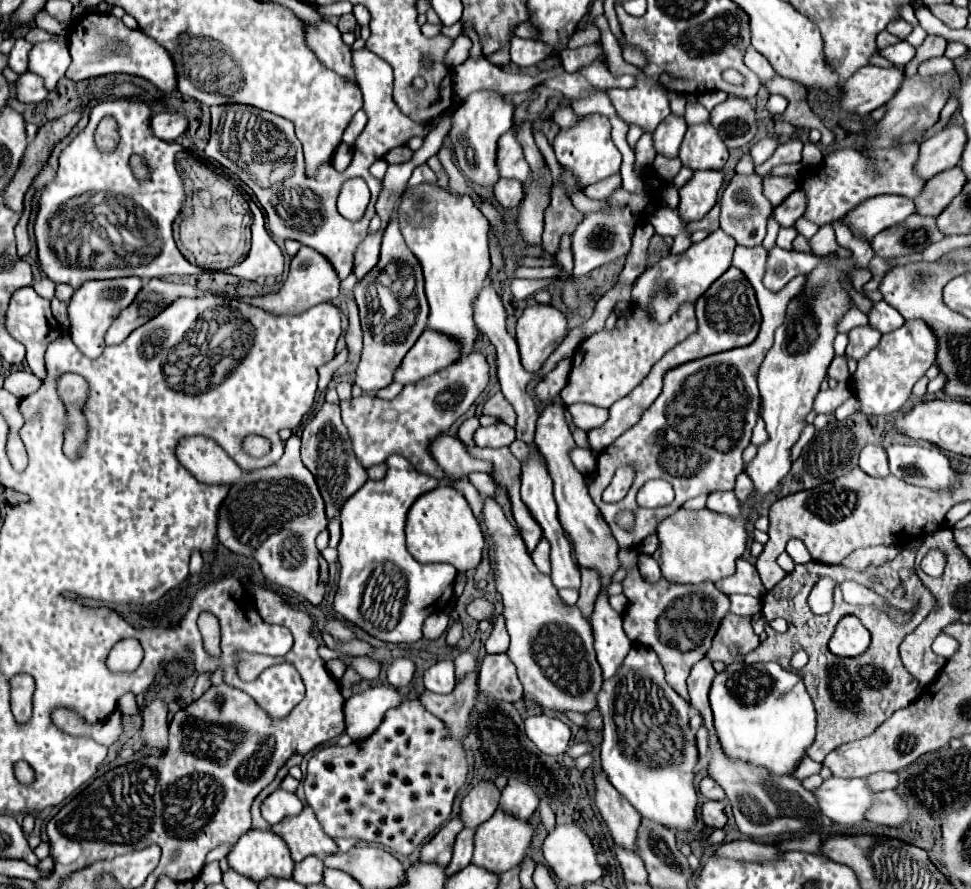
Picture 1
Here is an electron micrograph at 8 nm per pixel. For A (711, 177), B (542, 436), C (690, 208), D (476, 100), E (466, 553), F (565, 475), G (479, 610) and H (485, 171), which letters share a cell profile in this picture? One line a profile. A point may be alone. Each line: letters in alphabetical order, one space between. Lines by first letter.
A C
B F
D H
E
G

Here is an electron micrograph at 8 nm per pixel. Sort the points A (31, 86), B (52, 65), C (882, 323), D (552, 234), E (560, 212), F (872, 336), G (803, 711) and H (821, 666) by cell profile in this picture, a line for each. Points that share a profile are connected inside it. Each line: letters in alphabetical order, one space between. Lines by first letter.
A
B
C
D E
F
G
H

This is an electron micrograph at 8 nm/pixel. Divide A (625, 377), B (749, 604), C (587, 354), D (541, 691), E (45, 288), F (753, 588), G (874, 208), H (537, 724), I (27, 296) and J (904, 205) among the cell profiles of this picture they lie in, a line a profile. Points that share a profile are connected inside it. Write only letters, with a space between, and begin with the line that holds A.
A C
B
D
E
F
G J
H
I

